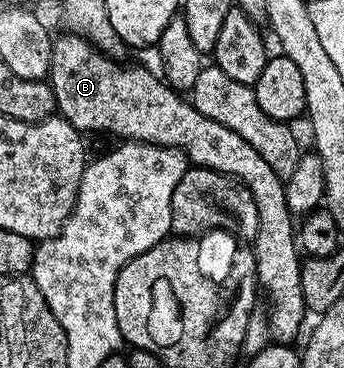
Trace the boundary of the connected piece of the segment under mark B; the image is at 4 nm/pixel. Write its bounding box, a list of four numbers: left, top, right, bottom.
[47,34,306,344]

